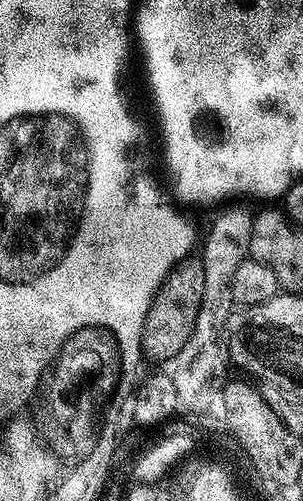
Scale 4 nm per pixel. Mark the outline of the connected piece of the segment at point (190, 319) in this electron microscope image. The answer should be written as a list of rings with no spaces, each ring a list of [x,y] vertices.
[[[188,257],[175,264],[163,276],[150,299],[146,315],[141,320],[141,351],[151,359],[170,361],[189,341],[197,321],[203,288],[203,261],[199,257]]]

